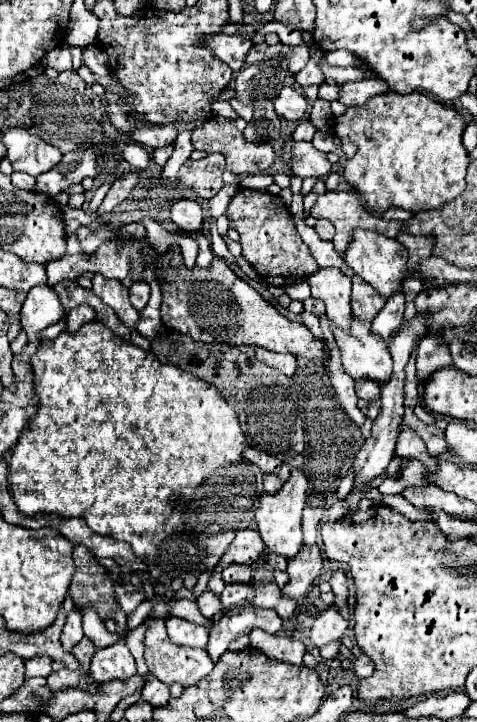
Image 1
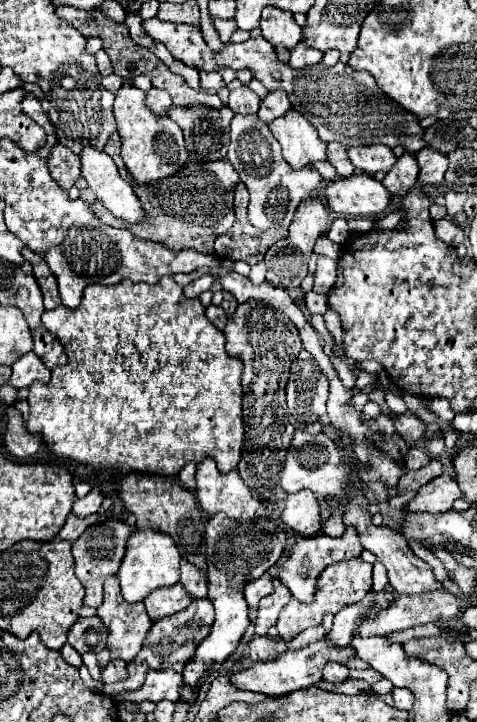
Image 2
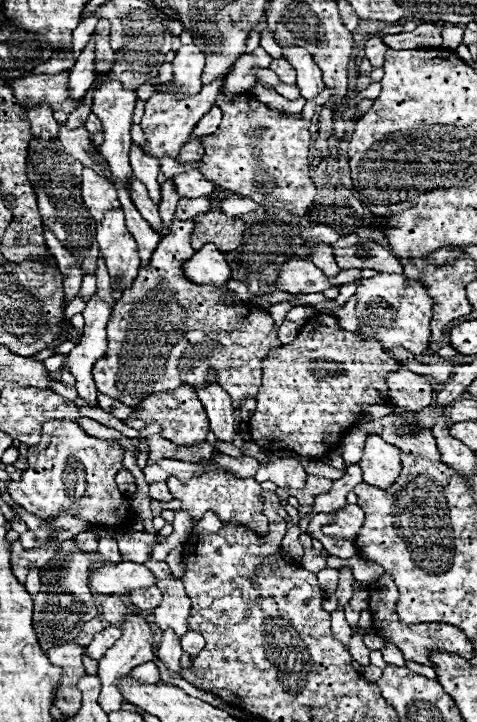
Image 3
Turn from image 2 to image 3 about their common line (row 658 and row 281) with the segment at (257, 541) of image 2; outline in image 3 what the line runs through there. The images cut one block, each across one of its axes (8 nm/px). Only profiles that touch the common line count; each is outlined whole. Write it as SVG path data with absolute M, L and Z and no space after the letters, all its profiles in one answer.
M204 244L204 248L196 250L192 258L182 264L184 276L194 284L208 286L224 286L230 280L230 268L224 260L224 254L216 248L216 244Z

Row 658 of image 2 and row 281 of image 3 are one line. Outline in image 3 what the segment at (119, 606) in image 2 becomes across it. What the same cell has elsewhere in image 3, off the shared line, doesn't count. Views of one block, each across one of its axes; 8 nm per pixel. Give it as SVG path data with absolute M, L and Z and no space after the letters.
M112 210L96 228L96 240L100 244L100 252L104 254L110 278L120 278L116 290L124 290L130 286L140 270L138 244L126 228L124 212Z

